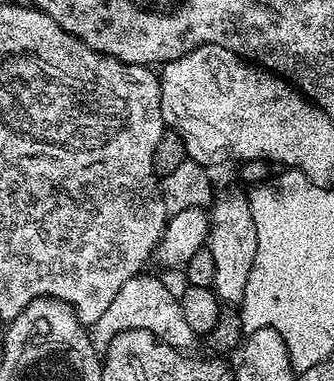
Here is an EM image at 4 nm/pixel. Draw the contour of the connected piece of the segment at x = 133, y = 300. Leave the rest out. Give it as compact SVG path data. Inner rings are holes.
M149 272L130 277L120 286L120 291L113 296L111 304L108 304L103 315L90 327L88 337L94 350L101 351L103 346L109 345L116 335L138 330L155 335L164 332L165 342L170 346L176 342L176 348L183 352L193 351L192 348L198 341L198 336L184 318L181 299L177 293L174 294L166 283L150 275Z

